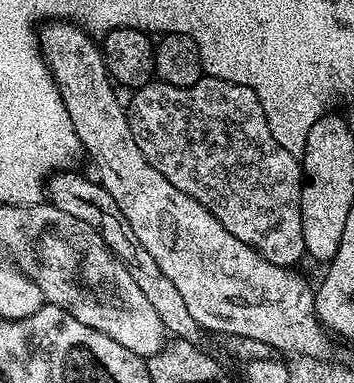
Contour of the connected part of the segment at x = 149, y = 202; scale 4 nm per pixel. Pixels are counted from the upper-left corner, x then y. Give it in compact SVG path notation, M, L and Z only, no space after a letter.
M51 19L38 30L37 44L43 56L47 58L47 66L51 69L51 76L55 78L55 86L59 88L59 94L65 103L65 111L69 111L69 119L73 119L73 129L77 131L77 139L83 145L83 152L88 158L91 156L91 161L95 164L96 171L99 172L97 174L99 184L105 187L105 191L109 191L109 195L113 195L117 207L121 207L121 215L125 215L125 219L129 219L129 227L133 227L133 235L137 235L137 239L141 239L141 247L145 247L145 251L149 251L149 255L153 255L153 259L157 259L157 267L161 267L161 271L165 271L165 279L169 279L169 283L173 283L173 287L177 287L181 299L185 299L185 307L189 307L189 315L193 315L193 319L197 319L197 323L204 331L211 332L212 329L215 333L223 333L222 335L261 339L261 343L269 343L273 351L279 352L280 349L283 353L289 353L288 355L322 358L322 353L327 349L329 333L319 316L315 314L317 293L313 285L310 285L301 274L295 273L299 271L294 268L275 265L272 261L267 261L255 250L254 245L247 245L241 239L237 239L237 235L229 235L229 231L225 231L223 224L204 205L197 203L197 199L185 195L185 191L177 191L177 187L173 187L173 183L169 183L169 179L165 179L165 175L161 175L161 171L157 171L157 167L153 167L153 163L149 163L149 159L145 159L141 147L137 147L137 139L131 130L128 110L125 108L124 102L120 101L116 86L107 76L107 64L103 61L103 51L97 44L96 38L86 29L70 21Z

